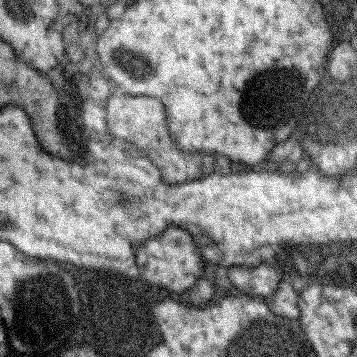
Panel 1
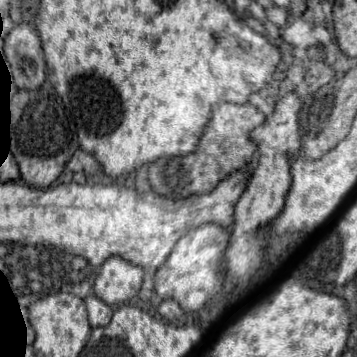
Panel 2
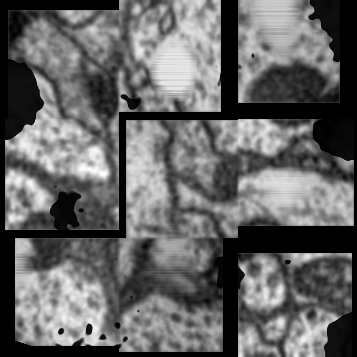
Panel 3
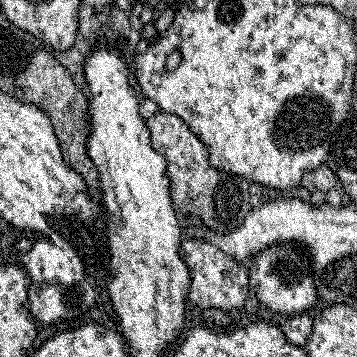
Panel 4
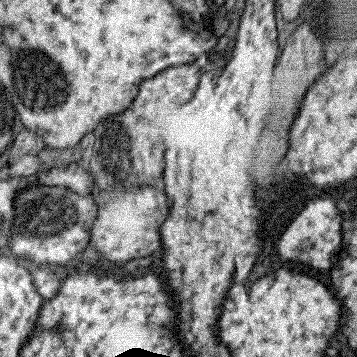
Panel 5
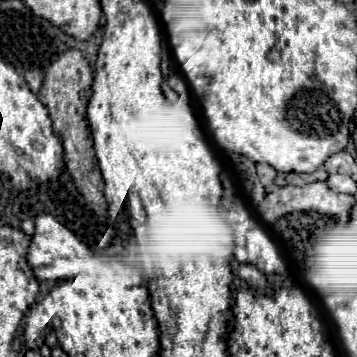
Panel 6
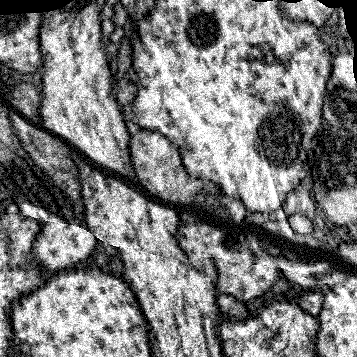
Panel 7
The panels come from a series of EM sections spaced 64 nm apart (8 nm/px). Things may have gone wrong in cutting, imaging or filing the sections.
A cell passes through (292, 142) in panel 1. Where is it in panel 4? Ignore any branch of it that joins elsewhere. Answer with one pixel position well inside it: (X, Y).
(321, 179)

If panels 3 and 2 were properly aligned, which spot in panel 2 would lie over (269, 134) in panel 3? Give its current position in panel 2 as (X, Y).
(117, 148)

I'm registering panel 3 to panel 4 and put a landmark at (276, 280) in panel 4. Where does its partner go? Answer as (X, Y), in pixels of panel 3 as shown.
(259, 276)

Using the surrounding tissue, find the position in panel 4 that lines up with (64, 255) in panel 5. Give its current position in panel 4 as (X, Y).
(275, 304)

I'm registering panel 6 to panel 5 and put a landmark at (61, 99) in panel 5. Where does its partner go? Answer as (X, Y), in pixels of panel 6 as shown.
(294, 127)

